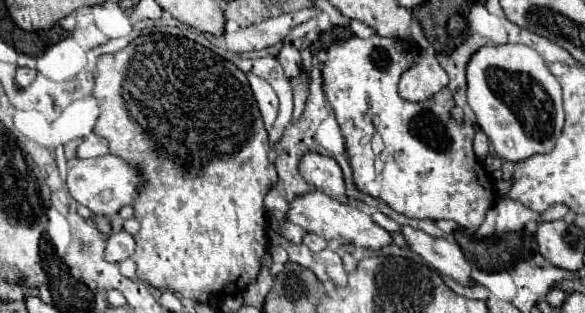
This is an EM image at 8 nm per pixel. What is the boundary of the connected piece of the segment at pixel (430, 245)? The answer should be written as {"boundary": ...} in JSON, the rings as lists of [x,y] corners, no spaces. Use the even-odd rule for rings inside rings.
{"boundary":[[[403,226],[401,234],[407,240],[407,246],[425,258],[425,262],[439,270],[445,276],[455,278],[461,284],[471,284],[471,264],[465,260],[459,244],[449,238],[435,238],[425,234],[423,230],[415,230],[411,226]]]}

